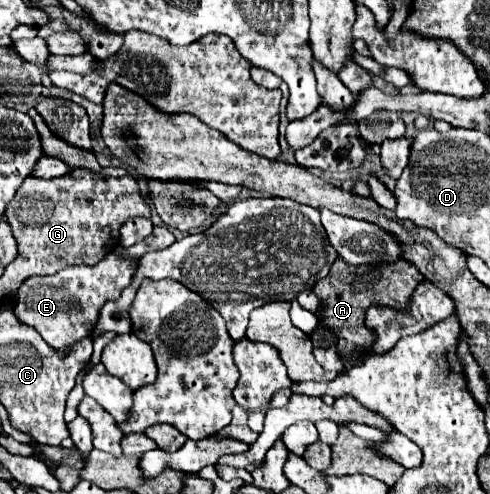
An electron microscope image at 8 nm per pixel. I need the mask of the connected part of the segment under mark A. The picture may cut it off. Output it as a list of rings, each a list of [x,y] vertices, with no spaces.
[[[336,259],[330,273],[312,287],[312,293],[318,295],[320,299],[322,311],[318,311],[318,315],[320,315],[322,327],[330,329],[338,337],[338,343],[336,343],[338,355],[346,357],[346,355],[366,353],[374,343],[374,331],[364,325],[366,309],[370,305],[388,305],[396,311],[402,311],[410,303],[412,291],[422,281],[424,281],[424,275],[404,259],[398,259],[398,263],[394,265],[380,263],[380,265],[360,265],[360,267],[350,267],[342,259]]]

